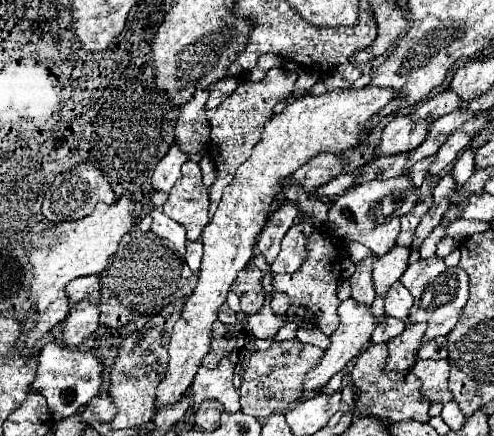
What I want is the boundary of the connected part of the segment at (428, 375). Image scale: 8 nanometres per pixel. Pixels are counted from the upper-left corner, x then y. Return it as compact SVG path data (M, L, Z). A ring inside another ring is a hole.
M420 360L414 364L412 372L422 384L422 396L426 396L432 404L446 404L452 400L446 382L450 364L446 360Z

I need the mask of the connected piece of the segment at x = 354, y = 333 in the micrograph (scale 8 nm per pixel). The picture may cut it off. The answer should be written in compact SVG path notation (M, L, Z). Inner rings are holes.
M350 298L350 300L344 300L344 302L340 304L338 314L340 314L340 326L336 328L336 332L330 334L330 342L332 342L330 348L324 352L322 360L318 362L318 366L314 366L314 368L306 374L306 378L304 378L304 386L302 386L302 394L304 394L304 396L312 396L314 392L322 390L322 388L326 386L326 382L328 382L336 372L340 372L358 352L362 352L362 350L368 346L370 334L372 334L374 328L378 326L378 322L372 318L370 308L368 308L368 306L362 306L362 304L358 304L358 302L354 302L352 298Z

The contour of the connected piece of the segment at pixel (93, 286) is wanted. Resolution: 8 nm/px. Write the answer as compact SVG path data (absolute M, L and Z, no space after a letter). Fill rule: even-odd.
M84 276L84 278L76 278L74 282L70 282L66 286L66 296L70 298L70 302L80 302L80 300L88 300L90 304L98 304L100 298L100 284L98 284L98 276Z

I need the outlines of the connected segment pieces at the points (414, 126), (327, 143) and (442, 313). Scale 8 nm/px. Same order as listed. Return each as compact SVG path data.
M396 116L382 130L380 144L374 150L374 158L396 156L418 148L418 144L426 138L428 128L430 126L422 126L422 122L410 122L408 116Z
M332 90L320 96L298 98L288 104L282 114L274 114L264 124L262 138L252 148L252 156L242 166L238 166L234 180L224 188L216 214L202 232L204 258L200 266L200 278L194 294L182 308L180 320L172 330L168 348L170 362L168 372L156 390L156 410L178 402L178 398L182 398L190 388L200 360L208 350L210 328L216 322L218 308L226 302L226 294L236 280L236 274L250 262L252 248L262 226L266 224L270 204L282 180L320 152L342 154L348 150L350 142L354 142L354 134L358 134L358 130L362 130L362 126L390 102L390 98L394 98L392 90Z
M430 256L426 260L418 260L418 262L410 264L408 270L402 274L400 282L416 296L416 302L408 316L410 324L418 324L418 322L428 324L428 330L422 338L422 346L438 336L446 336L456 326L458 316L468 300L468 274L462 268L458 268L458 266L448 268L442 258Z

